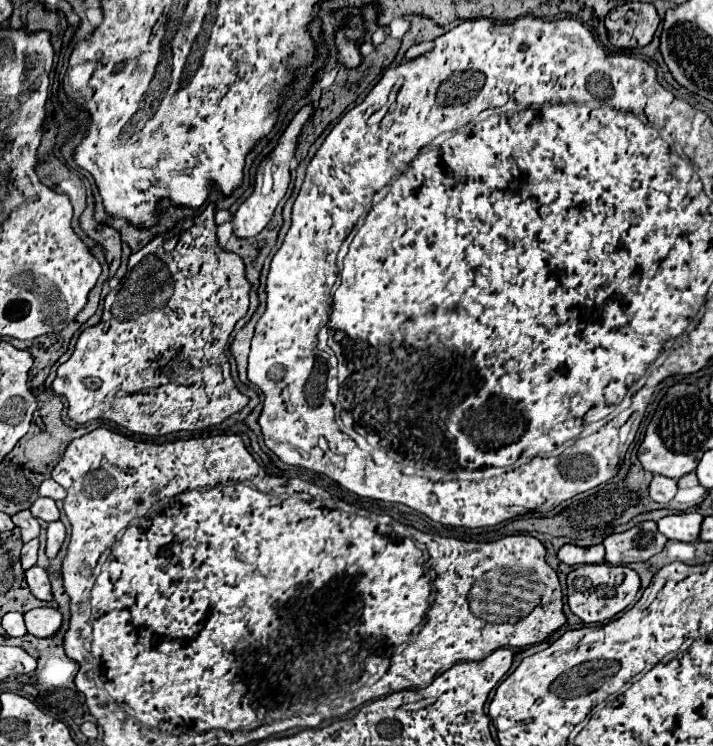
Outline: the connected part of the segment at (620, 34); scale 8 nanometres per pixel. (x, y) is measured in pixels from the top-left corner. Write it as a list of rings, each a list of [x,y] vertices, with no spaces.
[[[628,1],[614,7],[606,17],[610,41],[620,49],[644,47],[652,41],[660,17],[652,3]]]

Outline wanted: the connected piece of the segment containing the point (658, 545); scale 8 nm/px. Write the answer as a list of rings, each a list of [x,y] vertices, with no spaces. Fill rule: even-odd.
[[[644,521],[624,533],[614,533],[604,539],[606,561],[610,565],[626,565],[648,561],[666,547],[666,537],[658,531],[654,521]]]

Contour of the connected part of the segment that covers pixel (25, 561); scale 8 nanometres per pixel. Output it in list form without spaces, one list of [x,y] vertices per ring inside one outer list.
[[[38,539],[30,541],[30,543],[24,543],[22,547],[22,567],[24,569],[30,569],[36,565],[36,559],[38,559]]]

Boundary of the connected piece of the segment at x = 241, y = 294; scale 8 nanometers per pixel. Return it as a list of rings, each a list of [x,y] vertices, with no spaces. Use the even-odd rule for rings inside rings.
[[[206,205],[194,219],[194,227],[180,235],[174,251],[166,251],[162,239],[156,237],[132,253],[128,270],[135,266],[120,287],[104,299],[102,321],[82,331],[72,357],[58,367],[52,389],[66,397],[68,417],[76,423],[106,419],[110,395],[116,391],[140,393],[149,389],[151,395],[164,399],[175,394],[174,385],[202,387],[204,419],[184,425],[188,431],[218,425],[244,409],[248,397],[236,389],[230,377],[226,347],[236,321],[248,311],[250,283],[244,277],[244,263],[216,243],[214,205]],[[88,377],[100,379],[102,385],[98,389],[86,387]]]

